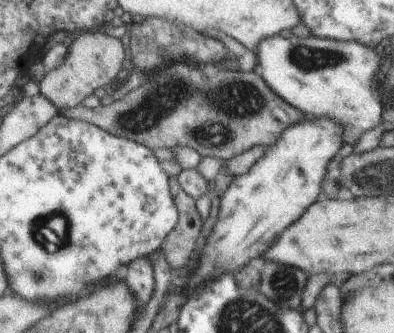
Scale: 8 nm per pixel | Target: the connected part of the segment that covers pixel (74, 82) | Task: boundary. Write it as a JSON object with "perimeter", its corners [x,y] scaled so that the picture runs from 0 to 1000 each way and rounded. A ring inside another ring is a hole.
{"perimeter":[[[213,93],[180,123],[178,159],[168,189],[147,207],[117,213],[99,252],[102,276],[119,291],[147,330],[185,327],[206,315],[246,267],[274,267],[277,249],[297,237],[322,177],[322,153],[302,114],[277,108],[266,93]]]}

